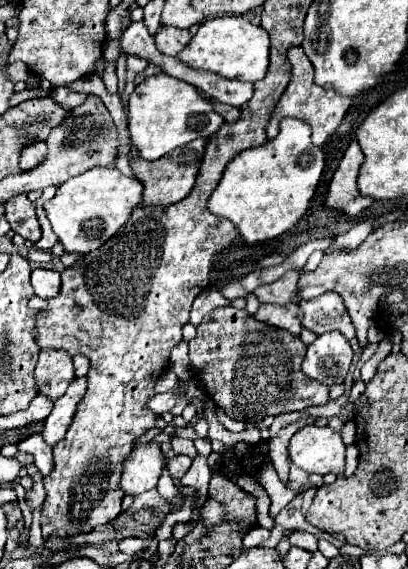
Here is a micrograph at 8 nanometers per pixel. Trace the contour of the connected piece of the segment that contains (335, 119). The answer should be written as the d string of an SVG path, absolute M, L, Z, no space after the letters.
M301 46L291 48L287 56L289 56L289 62L293 66L293 74L291 74L289 86L285 88L283 96L279 98L279 102L275 106L275 112L271 114L271 120L267 124L267 138L269 140L275 138L277 132L279 132L279 120L285 118L285 116L291 116L291 118L299 118L299 120L307 122L313 128L313 144L315 146L323 146L325 140L339 128L343 116L347 114L347 110L351 106L351 98L343 98L335 90L319 88L313 82L313 64L309 62L309 58L305 56L305 52L303 52Z

